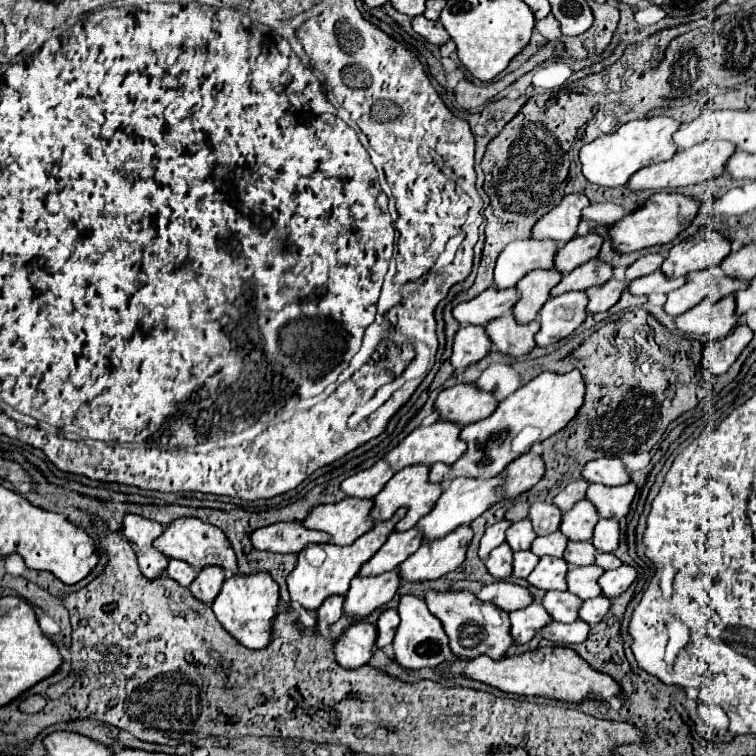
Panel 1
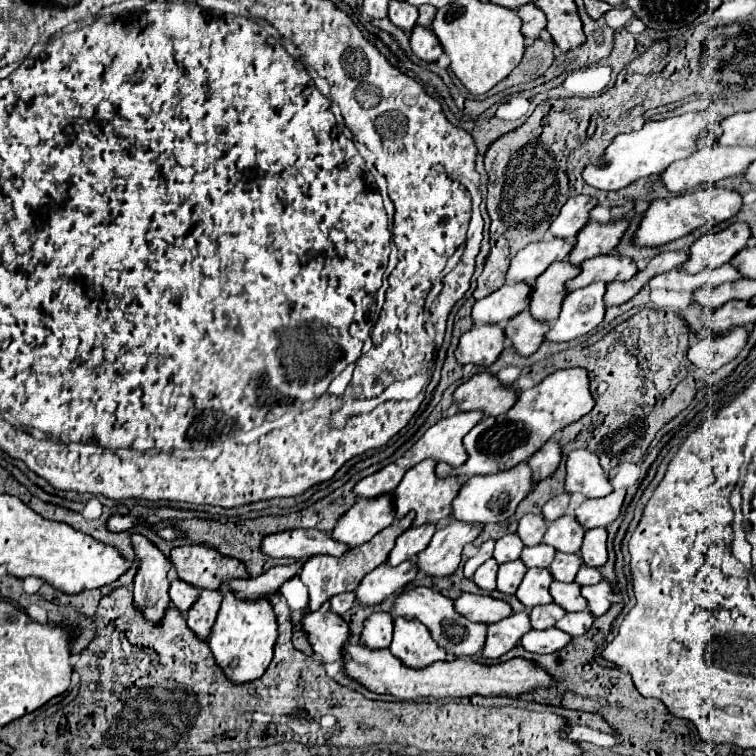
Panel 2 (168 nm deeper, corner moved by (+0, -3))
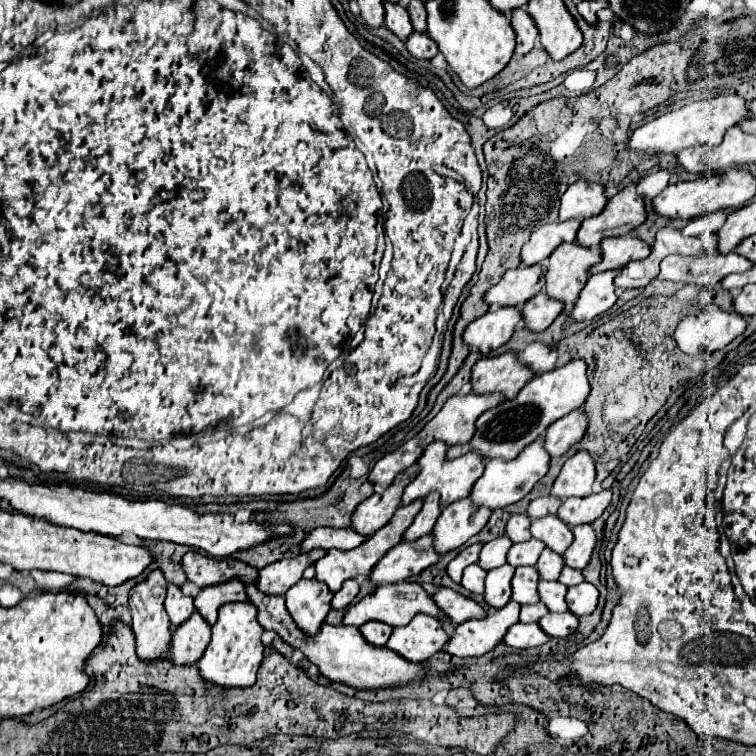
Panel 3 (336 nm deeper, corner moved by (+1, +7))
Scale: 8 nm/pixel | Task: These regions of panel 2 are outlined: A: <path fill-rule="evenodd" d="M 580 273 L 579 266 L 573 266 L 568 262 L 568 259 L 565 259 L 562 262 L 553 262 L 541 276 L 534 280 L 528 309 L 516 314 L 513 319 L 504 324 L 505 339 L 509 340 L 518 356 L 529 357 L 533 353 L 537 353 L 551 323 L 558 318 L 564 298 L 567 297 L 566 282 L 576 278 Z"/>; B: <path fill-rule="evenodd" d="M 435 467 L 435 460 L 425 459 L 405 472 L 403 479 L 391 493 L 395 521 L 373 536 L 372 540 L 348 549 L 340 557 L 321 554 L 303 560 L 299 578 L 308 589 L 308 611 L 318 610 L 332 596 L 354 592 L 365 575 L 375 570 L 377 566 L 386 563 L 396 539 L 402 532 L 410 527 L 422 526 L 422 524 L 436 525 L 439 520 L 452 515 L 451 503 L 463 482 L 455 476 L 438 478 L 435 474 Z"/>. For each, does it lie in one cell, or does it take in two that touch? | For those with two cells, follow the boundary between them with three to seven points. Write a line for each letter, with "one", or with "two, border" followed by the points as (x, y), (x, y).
A: two, border (528, 309), (535, 319), (544, 321), (549, 325)
B: two, border (395, 520), (411, 510), (413, 512), (412, 526)

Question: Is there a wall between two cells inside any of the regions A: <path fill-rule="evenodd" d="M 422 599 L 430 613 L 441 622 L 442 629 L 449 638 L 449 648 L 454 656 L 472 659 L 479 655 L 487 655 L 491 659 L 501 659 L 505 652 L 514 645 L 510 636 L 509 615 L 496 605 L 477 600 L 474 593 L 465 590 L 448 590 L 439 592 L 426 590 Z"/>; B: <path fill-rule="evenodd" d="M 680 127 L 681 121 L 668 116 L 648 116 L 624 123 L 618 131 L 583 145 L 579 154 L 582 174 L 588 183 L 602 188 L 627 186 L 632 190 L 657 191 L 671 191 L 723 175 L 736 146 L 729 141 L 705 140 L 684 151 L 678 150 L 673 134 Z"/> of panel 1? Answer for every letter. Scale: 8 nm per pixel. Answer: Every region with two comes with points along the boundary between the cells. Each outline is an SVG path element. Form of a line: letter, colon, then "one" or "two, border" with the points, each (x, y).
A: one
B: two, border (678, 150), (667, 160), (653, 162), (637, 170), (628, 179), (626, 185)

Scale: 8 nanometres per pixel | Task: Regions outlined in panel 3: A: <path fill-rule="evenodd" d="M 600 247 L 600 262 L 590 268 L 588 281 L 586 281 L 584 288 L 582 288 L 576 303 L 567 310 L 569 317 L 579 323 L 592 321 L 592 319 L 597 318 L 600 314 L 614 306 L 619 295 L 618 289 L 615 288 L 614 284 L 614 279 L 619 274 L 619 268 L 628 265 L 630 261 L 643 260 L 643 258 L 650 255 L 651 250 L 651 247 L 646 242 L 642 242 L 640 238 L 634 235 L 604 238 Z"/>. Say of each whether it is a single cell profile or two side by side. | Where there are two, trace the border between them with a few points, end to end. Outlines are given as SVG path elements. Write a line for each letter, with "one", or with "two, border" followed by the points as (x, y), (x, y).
A: two, border (618, 269), (606, 269), (589, 275)

